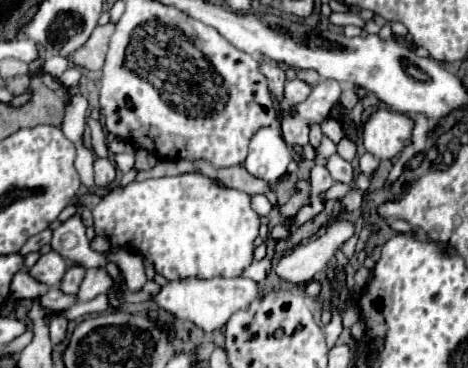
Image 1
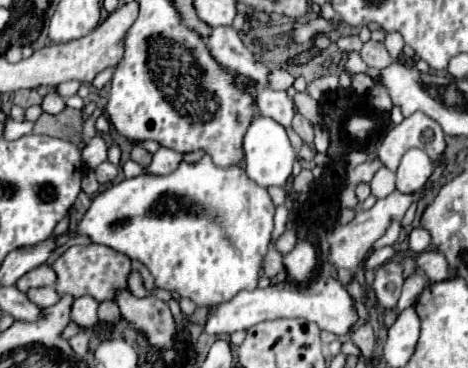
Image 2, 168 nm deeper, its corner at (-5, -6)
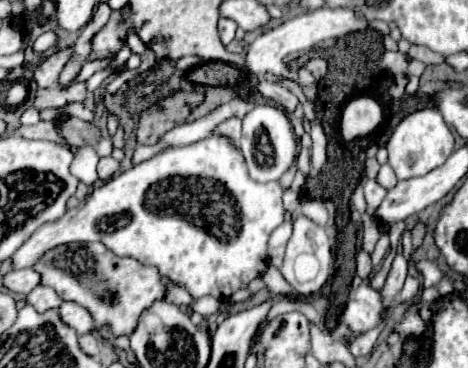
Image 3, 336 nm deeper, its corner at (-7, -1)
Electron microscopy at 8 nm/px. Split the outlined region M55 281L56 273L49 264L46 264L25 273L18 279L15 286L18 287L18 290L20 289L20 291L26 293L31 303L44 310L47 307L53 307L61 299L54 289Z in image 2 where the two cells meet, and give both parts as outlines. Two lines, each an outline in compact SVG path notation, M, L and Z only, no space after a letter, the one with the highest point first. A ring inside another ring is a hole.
M46 264L25 273L24 276L18 279L15 286L18 287L18 290L20 289L20 291L26 293L29 289L53 286L55 281L56 273L49 264Z
M54 286L29 289L26 295L28 300L36 304L37 307L40 307L41 310L53 307L61 299L58 296L58 292L55 291Z

